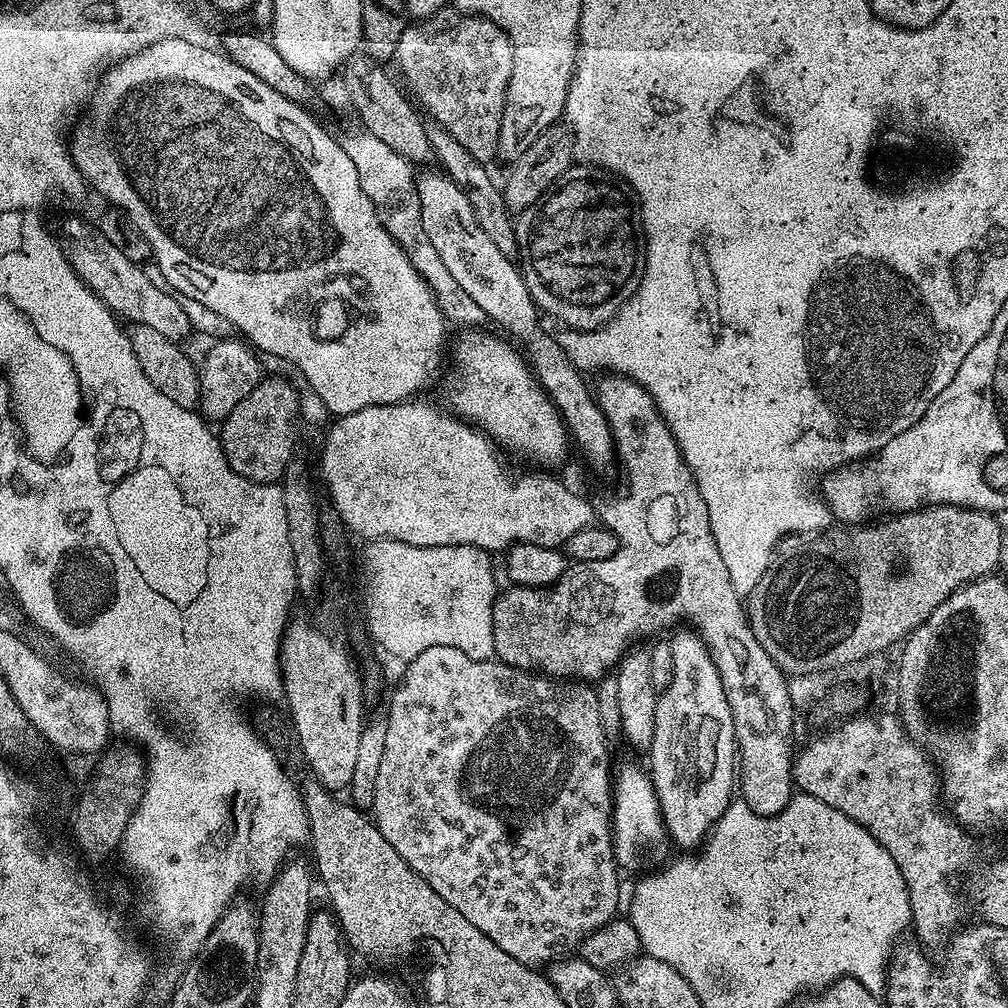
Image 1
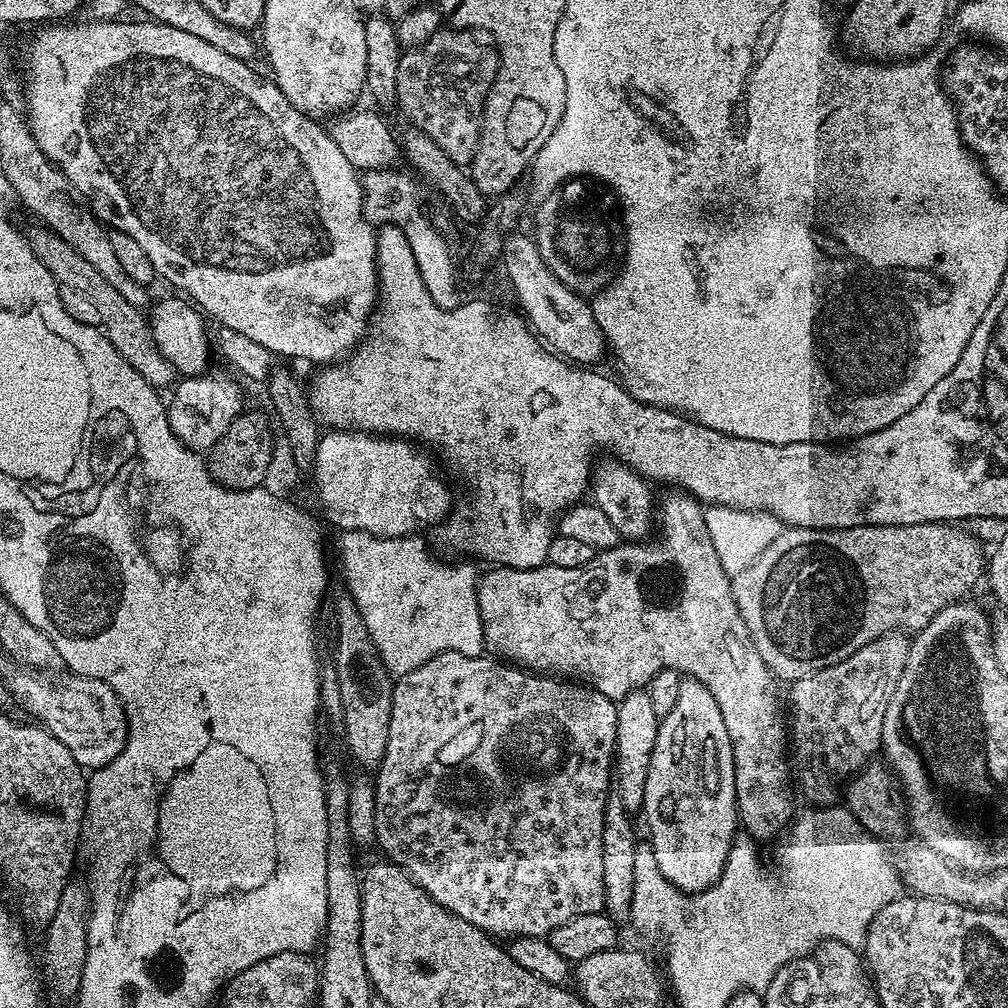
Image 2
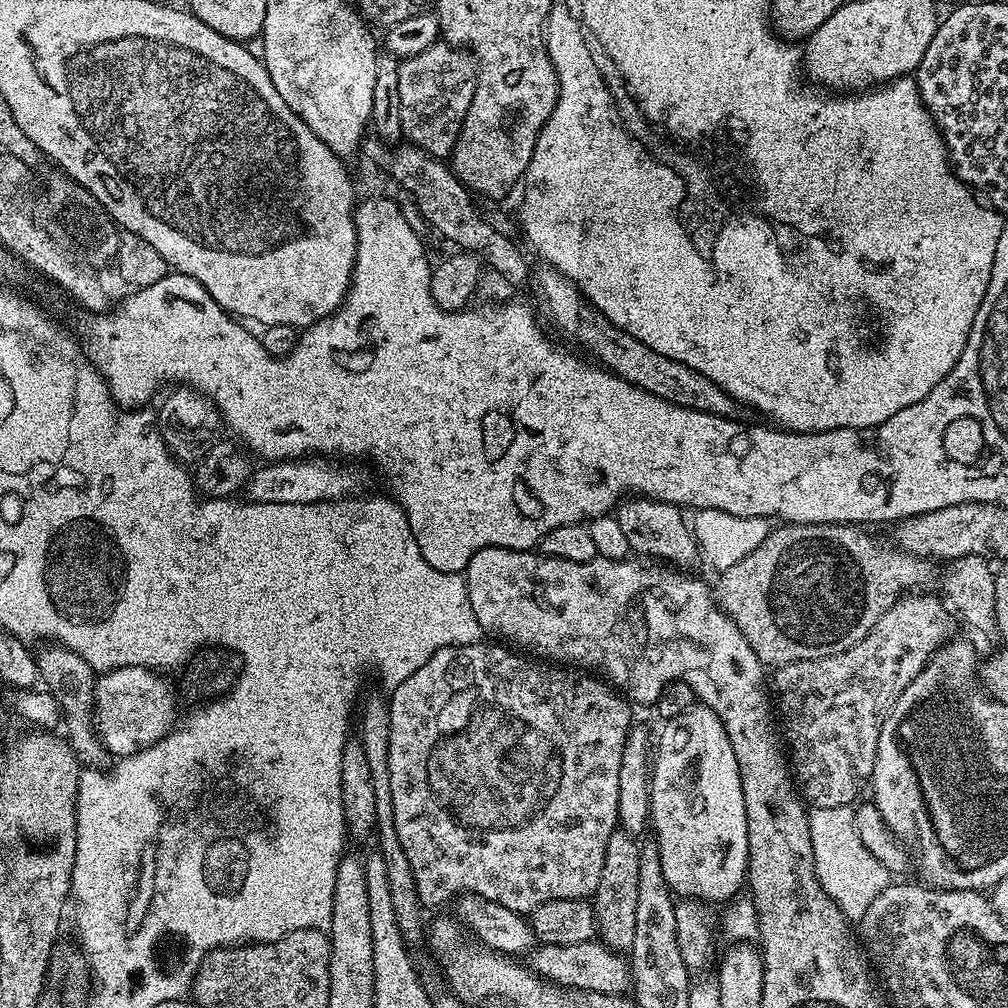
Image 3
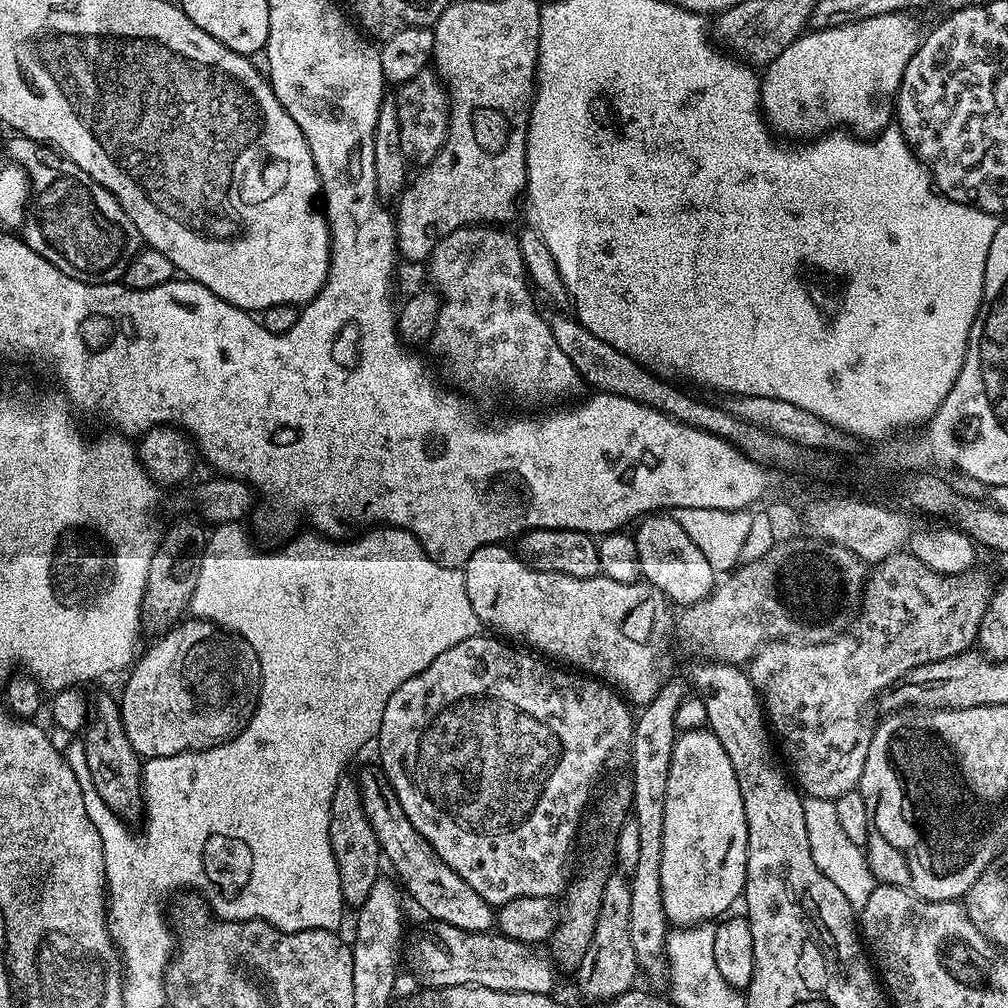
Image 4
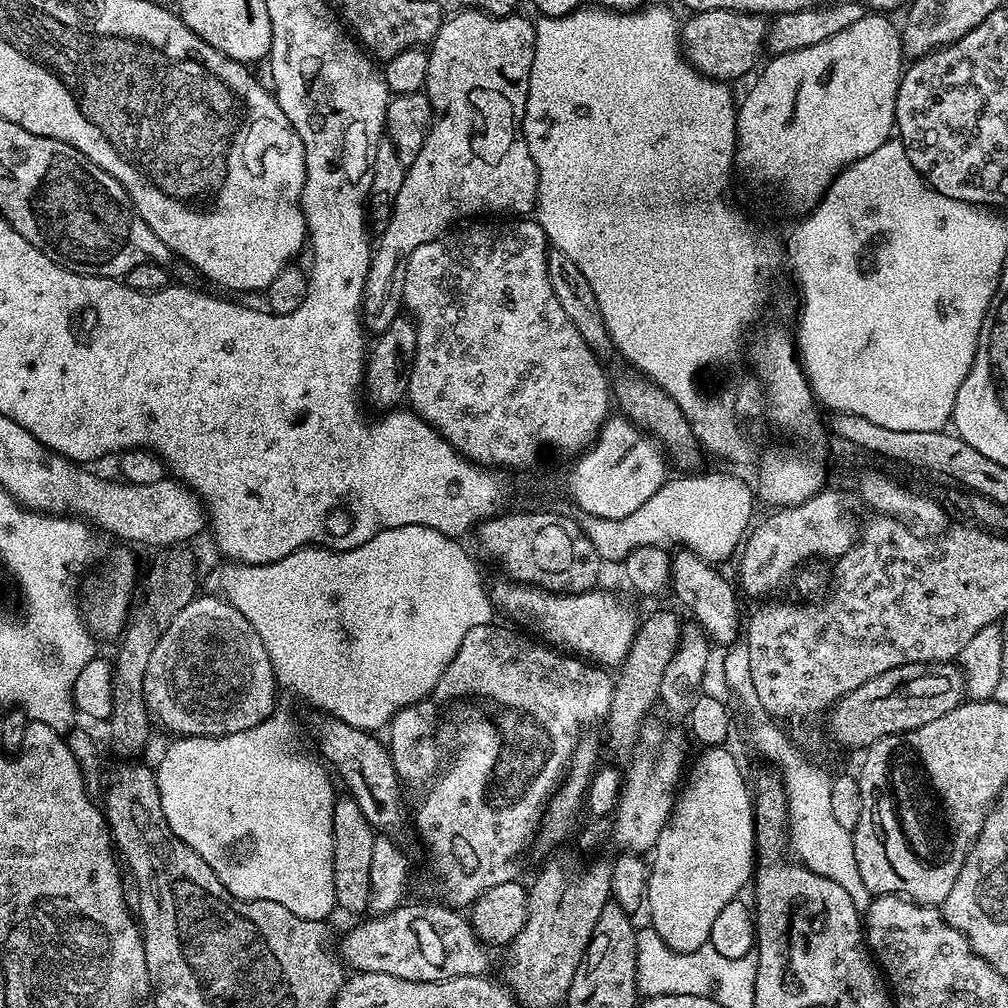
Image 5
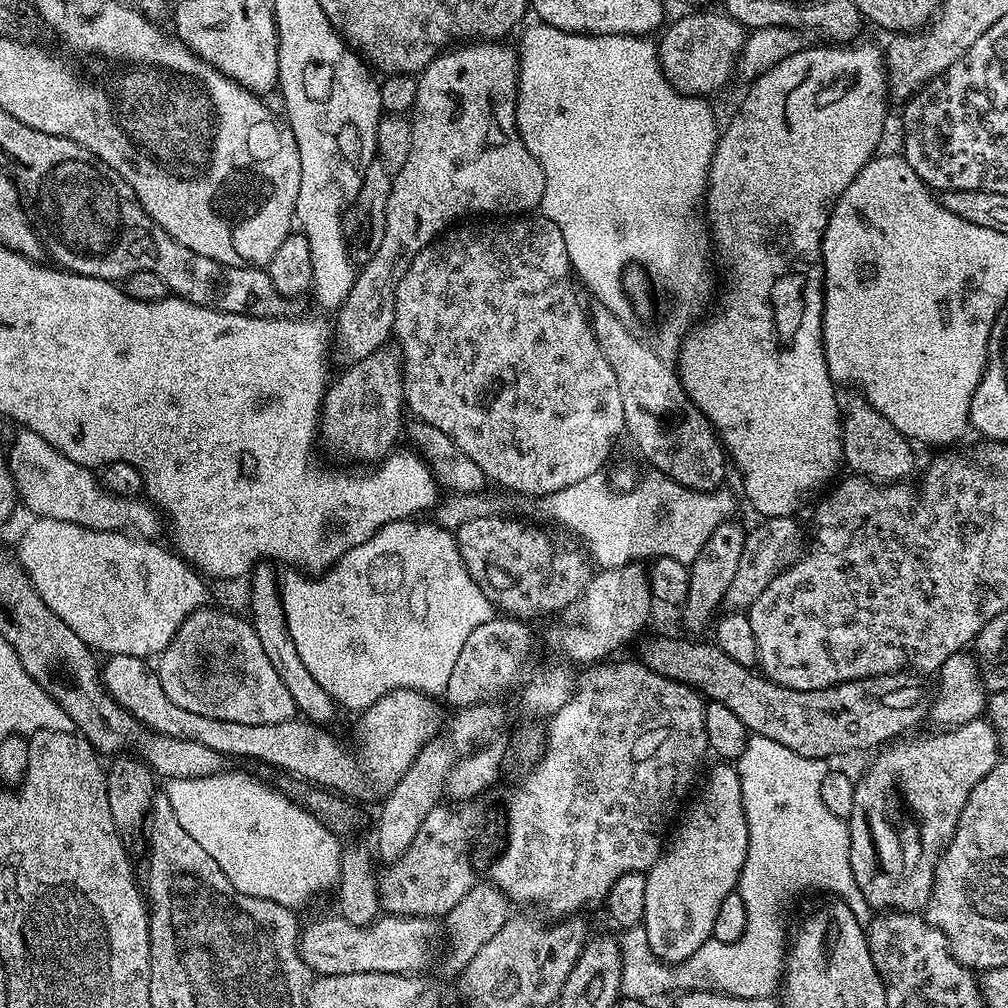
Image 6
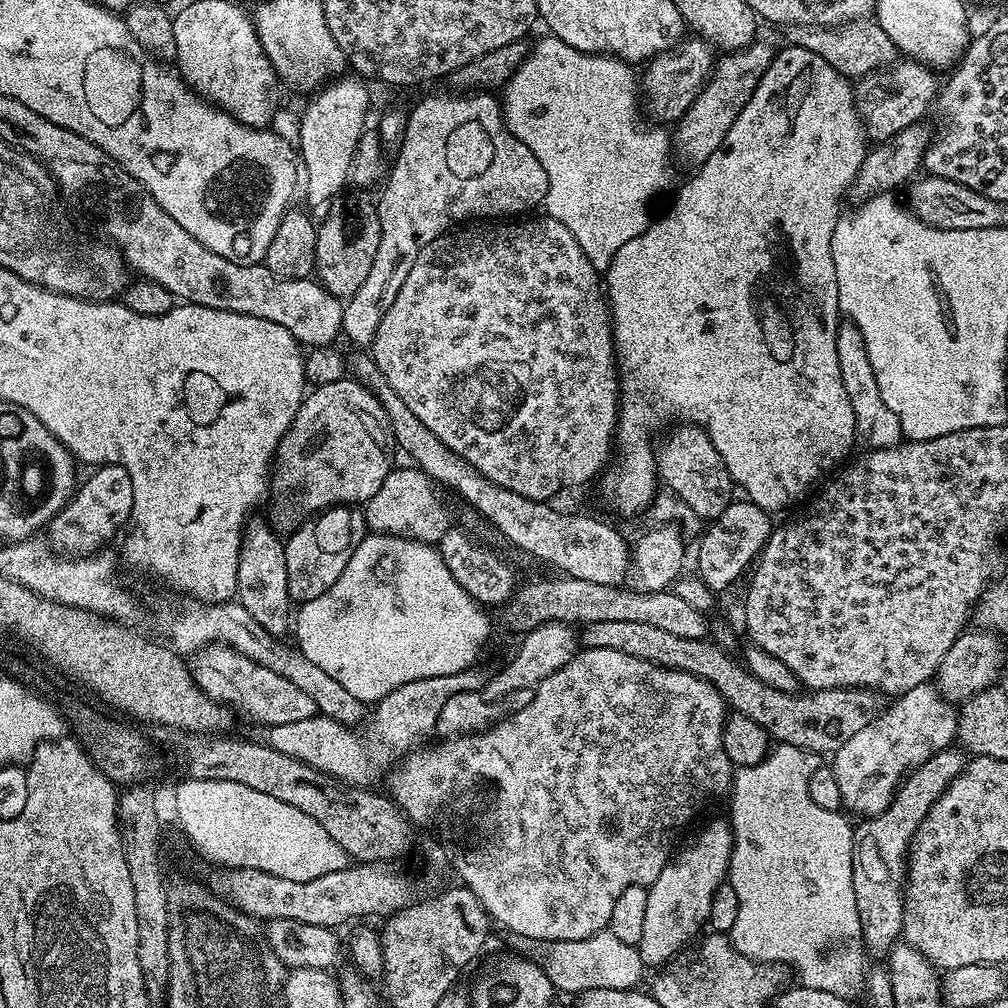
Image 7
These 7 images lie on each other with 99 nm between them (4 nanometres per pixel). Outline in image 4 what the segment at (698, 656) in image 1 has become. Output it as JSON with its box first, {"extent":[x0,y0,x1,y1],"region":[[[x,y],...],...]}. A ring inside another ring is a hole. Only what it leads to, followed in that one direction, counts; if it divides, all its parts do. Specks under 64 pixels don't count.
{"extent":[661,728,747,929],"region":[[[695,728],[692,732],[679,733],[670,758],[662,829],[661,890],[669,925],[677,929],[707,925],[707,920],[723,917],[729,911],[727,908],[743,897],[747,845],[746,810],[734,766],[730,766],[730,754],[726,754],[722,742],[718,742],[711,730]]]}

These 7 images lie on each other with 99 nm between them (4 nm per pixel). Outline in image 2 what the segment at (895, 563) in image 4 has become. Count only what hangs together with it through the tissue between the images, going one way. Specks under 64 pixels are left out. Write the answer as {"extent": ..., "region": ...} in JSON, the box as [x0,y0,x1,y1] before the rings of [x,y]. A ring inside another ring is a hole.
{"extent":[786,630,909,806],"region":[[[897,630],[888,632],[885,636],[879,636],[877,640],[872,640],[866,646],[862,646],[862,650],[858,650],[854,654],[850,654],[850,658],[846,658],[842,662],[838,662],[834,666],[826,666],[822,670],[818,670],[814,674],[806,674],[806,678],[791,681],[790,688],[792,693],[786,696],[786,704],[792,707],[792,716],[790,712],[790,748],[794,753],[794,764],[800,767],[800,780],[804,783],[804,792],[813,801],[816,806],[828,806],[833,803],[832,800],[836,796],[836,787],[843,785],[845,781],[856,775],[861,768],[865,767],[873,759],[872,756],[881,751],[880,739],[882,738],[882,722],[886,722],[886,706],[890,706],[890,698],[894,694],[894,690],[898,686],[898,678],[902,678],[902,670],[906,670],[906,658],[908,657],[909,637],[903,631]]]}

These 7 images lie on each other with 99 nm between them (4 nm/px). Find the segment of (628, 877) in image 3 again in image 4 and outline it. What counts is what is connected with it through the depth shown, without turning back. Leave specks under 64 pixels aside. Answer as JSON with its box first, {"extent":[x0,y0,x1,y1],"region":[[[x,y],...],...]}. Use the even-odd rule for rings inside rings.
{"extent":[576,872,639,1002],"region":[[[614,872],[608,876],[602,892],[602,905],[594,928],[594,937],[576,970],[576,975],[580,978],[580,990],[590,1000],[607,1002],[631,991],[635,985],[633,982],[638,977],[639,966],[631,939],[630,896],[630,883],[621,873]]]}

